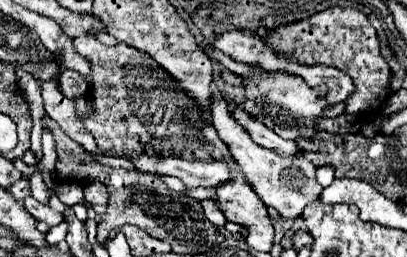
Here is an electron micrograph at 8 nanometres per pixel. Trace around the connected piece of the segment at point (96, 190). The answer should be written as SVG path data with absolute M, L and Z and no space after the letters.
M91 183L91 185L85 185L83 193L85 193L85 201L93 205L95 213L103 215L107 209L107 199L109 199L107 187L103 183Z

